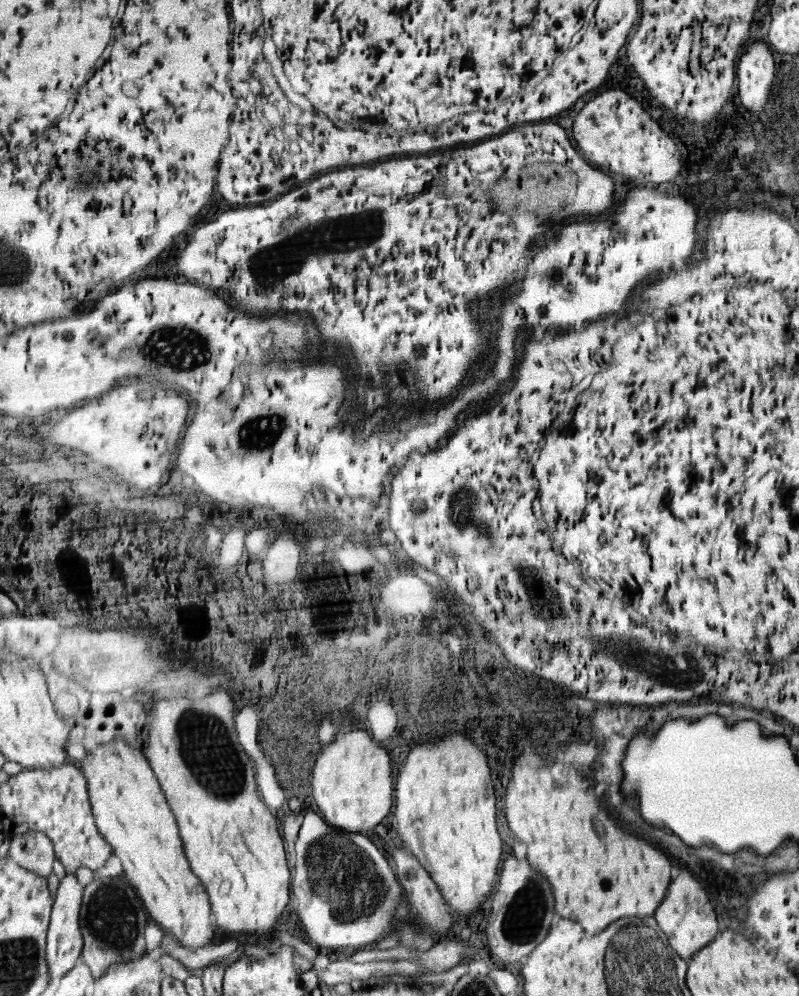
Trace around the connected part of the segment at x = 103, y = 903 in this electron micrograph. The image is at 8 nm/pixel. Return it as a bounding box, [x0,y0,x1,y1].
[79,873,150,979]

